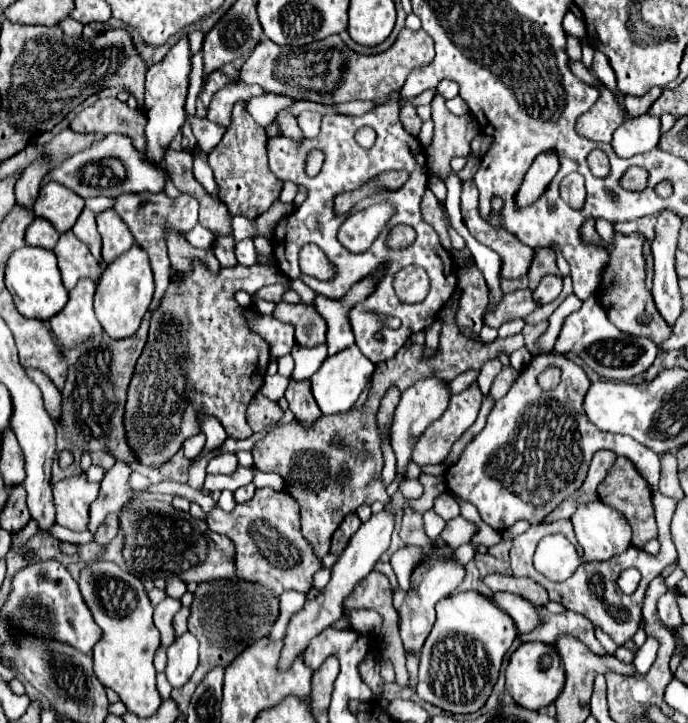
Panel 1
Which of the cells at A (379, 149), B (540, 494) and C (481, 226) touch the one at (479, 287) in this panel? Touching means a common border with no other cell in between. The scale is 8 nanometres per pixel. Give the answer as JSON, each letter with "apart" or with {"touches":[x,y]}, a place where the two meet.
{"A":{"touches":[456,279]},"B":"apart","C":"apart"}

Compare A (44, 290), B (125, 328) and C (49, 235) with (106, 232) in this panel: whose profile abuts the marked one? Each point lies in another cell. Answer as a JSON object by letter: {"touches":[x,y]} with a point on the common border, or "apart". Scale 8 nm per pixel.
{"A":"apart","B":{"touches":[119,257]},"C":"apart"}

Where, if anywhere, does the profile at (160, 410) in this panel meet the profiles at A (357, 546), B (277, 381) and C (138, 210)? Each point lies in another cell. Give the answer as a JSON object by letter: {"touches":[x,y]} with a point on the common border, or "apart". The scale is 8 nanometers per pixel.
{"A":"apart","B":{"touches":[262,382]},"C":{"touches":[162,298]}}

